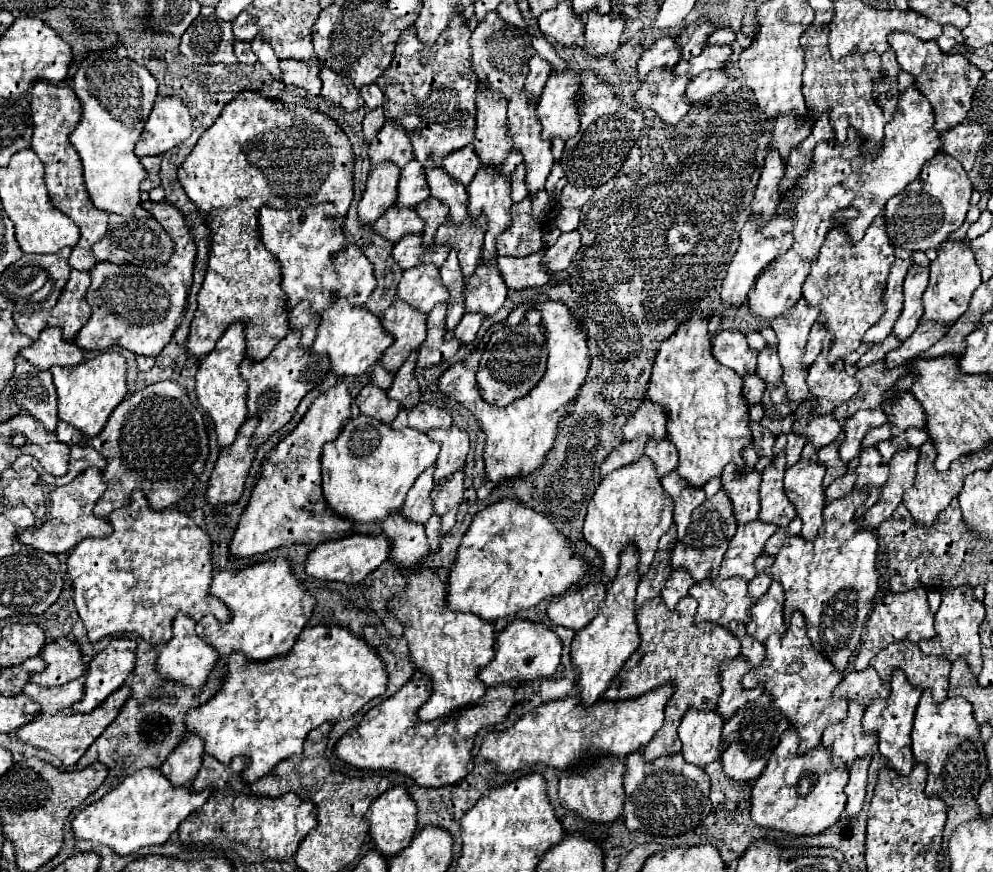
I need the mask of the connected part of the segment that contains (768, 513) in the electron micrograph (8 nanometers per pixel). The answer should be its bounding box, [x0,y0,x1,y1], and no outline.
[759,451,797,527]

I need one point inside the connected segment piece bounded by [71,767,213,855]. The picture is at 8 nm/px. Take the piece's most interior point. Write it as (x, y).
(145, 809)

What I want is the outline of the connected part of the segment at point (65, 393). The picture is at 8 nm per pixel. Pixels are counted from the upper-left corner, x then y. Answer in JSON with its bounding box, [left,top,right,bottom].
[51,351,127,437]

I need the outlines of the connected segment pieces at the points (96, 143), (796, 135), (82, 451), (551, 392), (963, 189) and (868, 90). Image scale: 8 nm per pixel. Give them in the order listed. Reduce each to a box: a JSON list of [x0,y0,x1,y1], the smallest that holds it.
[[69,51,157,217],[773,111,813,159],[55,445,107,485],[439,301,591,483],[885,151,973,251],[801,25,885,153]]

